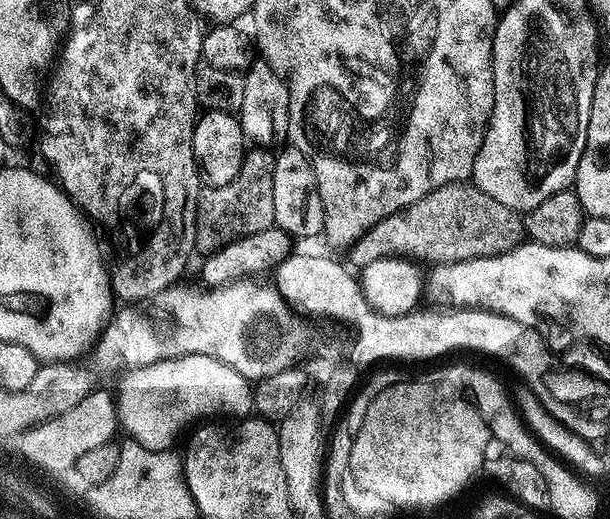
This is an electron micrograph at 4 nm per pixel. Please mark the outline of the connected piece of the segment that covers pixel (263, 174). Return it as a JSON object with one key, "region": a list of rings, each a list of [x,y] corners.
{"region":[[[253,146],[245,150],[244,160],[238,175],[226,185],[217,187],[201,186],[198,193],[198,205],[196,206],[196,224],[194,225],[194,237],[196,238],[196,251],[201,256],[213,255],[218,249],[238,241],[242,237],[250,237],[250,233],[262,233],[262,229],[270,229],[274,226],[274,161],[275,154],[263,146]]]}

